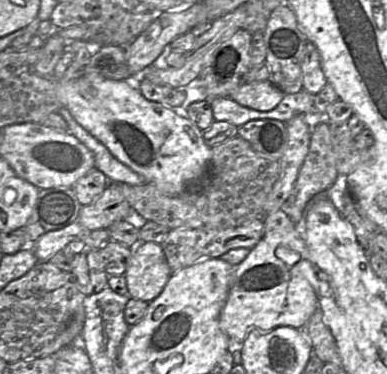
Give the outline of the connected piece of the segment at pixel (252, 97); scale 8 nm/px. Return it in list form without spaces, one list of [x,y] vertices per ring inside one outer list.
[[[270,80],[245,83],[229,98],[242,106],[258,111],[270,111],[283,99],[285,93]]]

